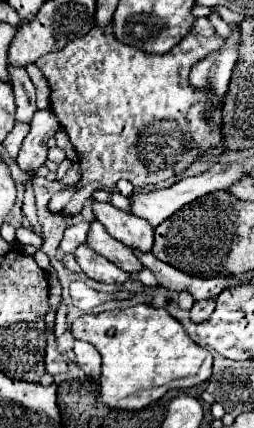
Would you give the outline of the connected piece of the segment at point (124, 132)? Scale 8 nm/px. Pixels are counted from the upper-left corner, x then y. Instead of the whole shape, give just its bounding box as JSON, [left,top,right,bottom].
[36,25,224,189]

